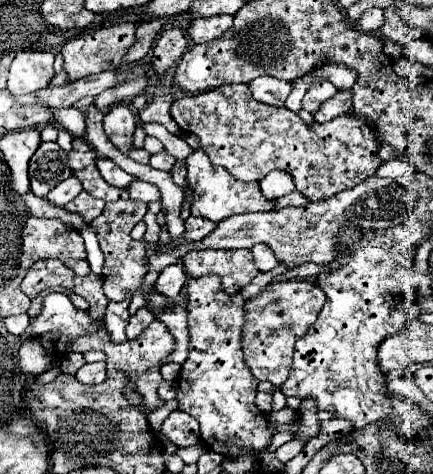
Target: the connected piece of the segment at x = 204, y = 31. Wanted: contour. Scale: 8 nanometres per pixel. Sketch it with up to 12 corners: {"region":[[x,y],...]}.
{"region":[[233,16],[197,18],[187,36],[199,44],[219,38]]}

